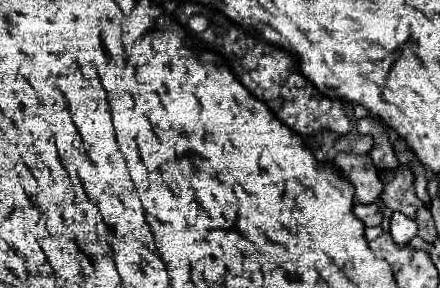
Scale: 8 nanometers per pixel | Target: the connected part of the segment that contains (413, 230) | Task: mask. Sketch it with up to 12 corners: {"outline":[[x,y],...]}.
{"outline":[[393,212],[389,232],[397,244],[417,234],[417,222]]}

